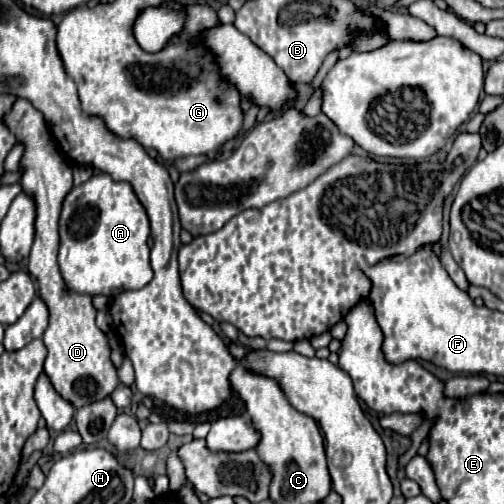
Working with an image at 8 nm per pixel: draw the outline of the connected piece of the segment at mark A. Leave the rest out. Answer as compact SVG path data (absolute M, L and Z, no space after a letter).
M104 172L94 174L88 182L74 186L64 198L58 264L66 284L80 294L104 294L110 298L122 290L144 288L152 280L148 236L148 216L132 186L116 182Z

